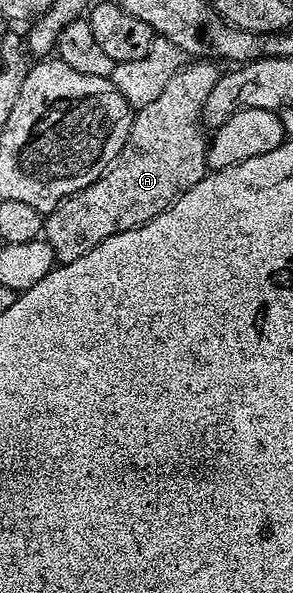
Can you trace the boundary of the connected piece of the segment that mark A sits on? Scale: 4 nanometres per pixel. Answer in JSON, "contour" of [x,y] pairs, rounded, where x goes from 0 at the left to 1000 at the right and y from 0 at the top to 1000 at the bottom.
{"contour":[[[700,98],[635,106],[614,121],[590,126],[584,138],[570,138],[556,159],[543,159],[529,172],[502,172],[502,179],[464,184],[433,239],[369,287],[324,307],[311,307],[311,314],[212,337],[154,364],[147,401],[174,415],[184,440],[198,447],[256,442],[256,435],[283,435],[297,422],[324,422],[324,415],[379,401],[379,395],[406,395],[420,388],[471,384],[502,376],[587,347],[638,320],[652,320],[666,307],[700,298],[713,236],[686,187],[706,172],[706,159],[720,159],[747,130],[741,115],[737,106]]]}

